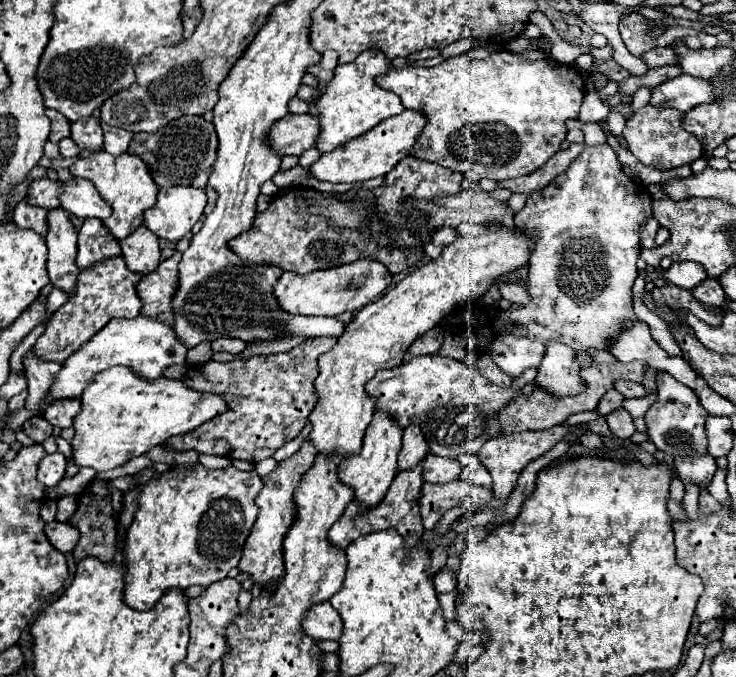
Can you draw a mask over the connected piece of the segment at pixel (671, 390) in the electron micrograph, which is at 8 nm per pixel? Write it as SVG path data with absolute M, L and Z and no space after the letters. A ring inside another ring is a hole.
M669 374L657 376L657 400L647 410L645 422L651 442L669 456L691 456L707 450L707 436L705 436L705 418L707 412L699 408L699 400L695 400L695 394L691 388L679 384Z

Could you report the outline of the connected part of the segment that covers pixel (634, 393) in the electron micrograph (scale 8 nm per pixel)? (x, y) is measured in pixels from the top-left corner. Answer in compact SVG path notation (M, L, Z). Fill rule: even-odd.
M619 382L619 384L615 384L615 390L619 390L625 398L643 398L643 396L647 396L645 388L641 384L635 384L635 382Z

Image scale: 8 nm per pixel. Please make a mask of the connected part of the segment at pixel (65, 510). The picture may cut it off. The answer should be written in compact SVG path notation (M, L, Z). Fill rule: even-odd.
M75 494L75 496L63 496L63 498L59 500L57 520L59 520L59 522L69 522L69 518L77 512L77 504L79 504L79 494Z

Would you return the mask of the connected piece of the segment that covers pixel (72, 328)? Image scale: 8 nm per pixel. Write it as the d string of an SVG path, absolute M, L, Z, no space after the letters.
M113 256L99 260L91 268L83 268L77 278L75 292L69 294L69 300L49 318L45 332L33 346L33 352L39 360L63 364L73 352L77 352L91 336L95 336L111 318L135 318L141 314L141 298L137 296L137 282L141 280L139 272L131 272L123 256Z

